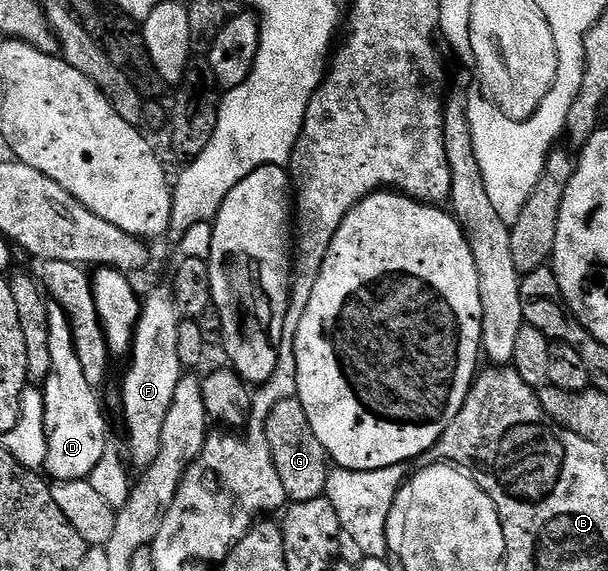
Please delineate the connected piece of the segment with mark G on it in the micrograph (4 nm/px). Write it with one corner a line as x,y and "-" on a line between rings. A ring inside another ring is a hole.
296,397
278,403
271,410
265,428
269,441
269,453
273,457
273,465
277,465
277,474
281,476
281,485
285,485
285,493
291,503
311,501
322,496
326,489
329,472
327,451
317,441
313,429
309,425
309,417
305,417
305,409

